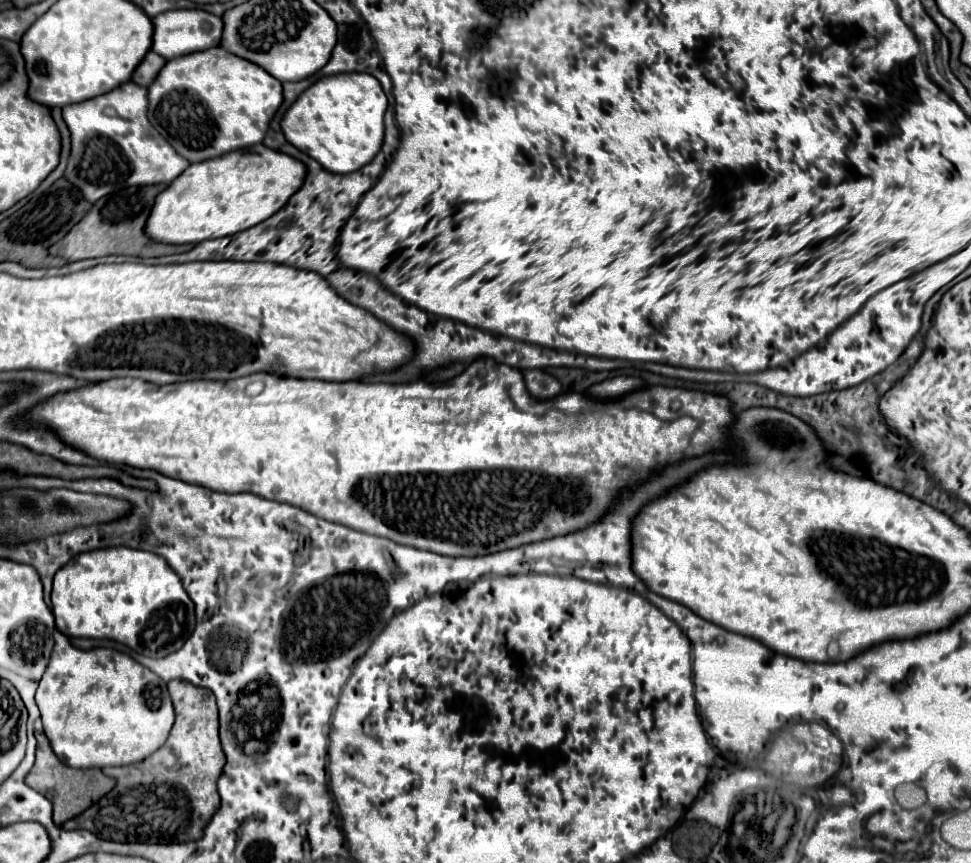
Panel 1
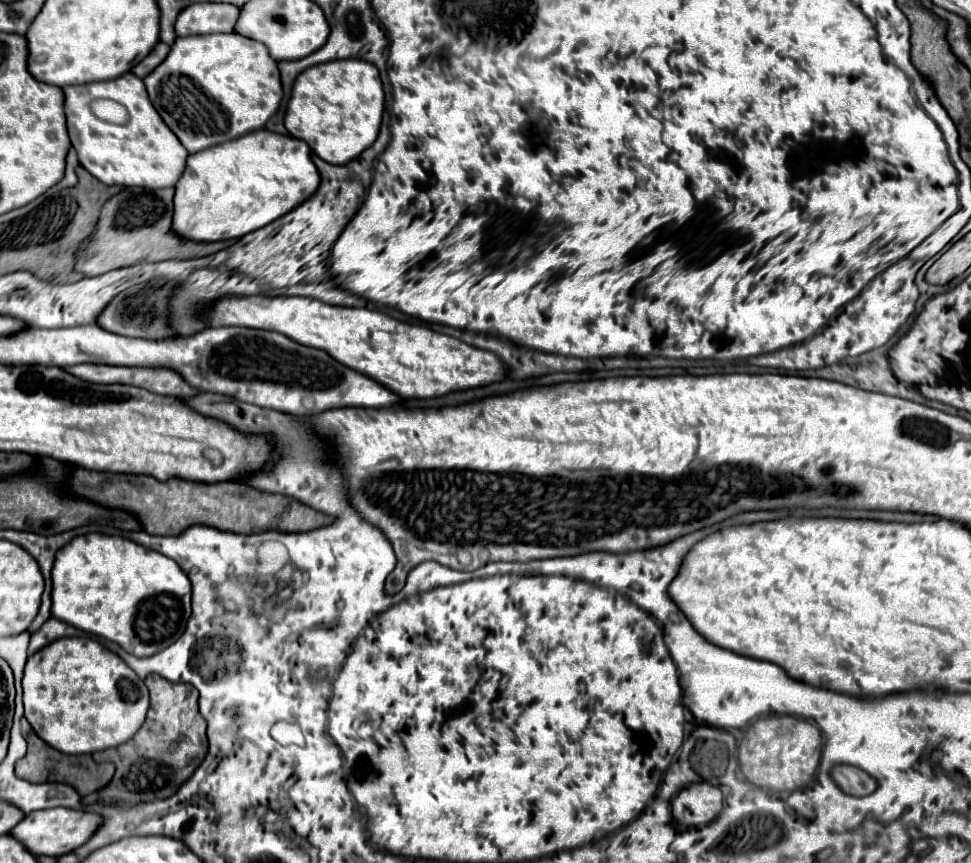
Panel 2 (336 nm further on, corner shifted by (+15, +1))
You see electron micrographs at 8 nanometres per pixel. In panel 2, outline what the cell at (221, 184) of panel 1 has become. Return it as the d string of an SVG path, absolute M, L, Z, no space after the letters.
M261 129L227 141L225 145L215 145L213 149L189 155L187 167L175 187L173 231L189 241L225 241L265 227L267 223L309 199L319 187L319 173L309 153L311 151L305 141Z

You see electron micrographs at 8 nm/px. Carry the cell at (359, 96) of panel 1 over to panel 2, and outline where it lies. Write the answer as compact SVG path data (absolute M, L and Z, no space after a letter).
M341 59L313 65L295 79L291 99L287 105L285 127L295 139L305 141L323 161L331 165L345 165L373 145L373 141L379 135L381 117L383 117L383 85L377 67L361 59Z

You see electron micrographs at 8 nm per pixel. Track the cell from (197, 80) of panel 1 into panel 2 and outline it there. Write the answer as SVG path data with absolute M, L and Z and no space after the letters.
M237 33L175 39L165 61L143 83L155 111L189 153L263 129L283 97L279 69L267 47Z

